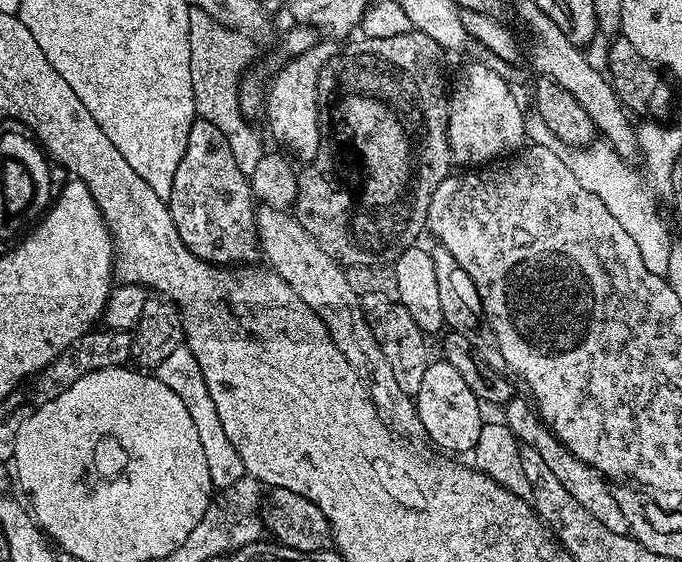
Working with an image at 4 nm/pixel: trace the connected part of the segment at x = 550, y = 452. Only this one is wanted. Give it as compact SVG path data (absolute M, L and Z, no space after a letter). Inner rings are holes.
M513 398L503 405L502 412L504 412L504 416L502 416L502 423L516 435L516 439L521 444L538 450L538 455L546 462L547 468L551 469L555 477L562 482L562 485L566 486L566 490L571 493L571 496L579 505L594 514L594 518L598 522L602 522L607 529L616 534L629 535L626 514L622 514L622 506L618 506L618 498L613 485L608 485L611 483L605 479L602 473L596 468L591 468L586 462L579 460L566 445L562 444L560 439L549 430L548 425L541 420L539 413L529 404L529 401L525 400Z

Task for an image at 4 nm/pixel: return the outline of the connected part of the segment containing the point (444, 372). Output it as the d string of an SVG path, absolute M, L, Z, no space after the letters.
M443 358L433 359L426 374L422 374L422 386L414 399L418 418L424 427L423 435L429 436L440 447L437 449L448 454L471 453L475 449L482 427L482 402L472 393L470 386L466 386L466 378L462 378L460 368L450 366L450 362Z

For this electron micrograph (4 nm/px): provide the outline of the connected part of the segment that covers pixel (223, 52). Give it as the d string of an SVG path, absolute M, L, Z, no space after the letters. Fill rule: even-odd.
M189 7L190 14L190 82L194 86L194 102L196 103L196 115L199 119L214 122L214 126L218 126L218 130L222 130L222 134L226 134L230 140L230 150L234 154L234 162L238 162L238 170L242 170L242 174L252 177L254 168L258 164L258 160L266 153L266 147L260 140L256 140L256 136L251 132L249 121L244 119L240 103L238 102L238 94L240 93L240 81L244 79L248 68L252 64L252 59L256 56L256 48L252 45L253 37L247 32L241 32L235 28L227 28L222 22L218 22L206 14L206 10L201 8Z

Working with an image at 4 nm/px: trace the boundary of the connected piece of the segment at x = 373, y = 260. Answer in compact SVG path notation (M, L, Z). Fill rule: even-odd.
M410 31L404 34L397 34L390 38L372 38L363 37L358 40L353 39L353 44L345 43L343 47L339 49L336 57L332 58L328 65L321 70L320 81L317 83L317 106L319 108L320 118L320 145L318 146L317 156L311 160L311 163L305 163L303 167L299 169L297 175L297 196L294 205L294 215L296 221L304 227L306 234L310 234L310 238L314 238L314 242L318 242L318 246L322 246L322 250L326 250L326 254L330 254L330 258L334 258L341 266L347 266L348 268L378 268L381 266L392 266L399 258L401 254L407 248L415 245L420 239L420 231L425 231L428 223L428 207L430 202L434 198L434 190L438 190L438 186L444 179L453 171L454 161L452 158L452 151L448 145L448 96L446 95L446 84L444 88L444 64L440 61L442 56L442 49L438 46L438 42L434 42L434 38L430 38L430 34L422 34L418 31ZM384 100L396 100L396 112L387 104Z

